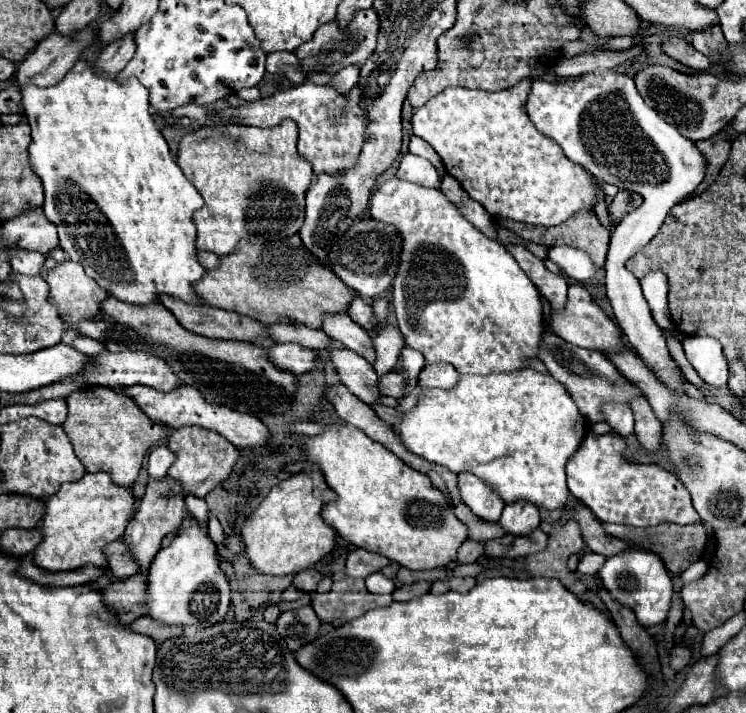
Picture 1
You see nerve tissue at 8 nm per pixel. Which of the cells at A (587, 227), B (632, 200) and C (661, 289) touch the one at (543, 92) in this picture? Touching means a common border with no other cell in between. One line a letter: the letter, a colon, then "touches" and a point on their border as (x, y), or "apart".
A: touches (607, 248)
B: touches (636, 208)
C: touches (648, 305)

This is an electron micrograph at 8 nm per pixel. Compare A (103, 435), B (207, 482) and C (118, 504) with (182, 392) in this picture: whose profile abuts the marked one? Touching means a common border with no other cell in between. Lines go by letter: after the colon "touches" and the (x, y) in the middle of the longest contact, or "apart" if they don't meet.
A: touches (144, 411)
B: touches (208, 429)
C: apart

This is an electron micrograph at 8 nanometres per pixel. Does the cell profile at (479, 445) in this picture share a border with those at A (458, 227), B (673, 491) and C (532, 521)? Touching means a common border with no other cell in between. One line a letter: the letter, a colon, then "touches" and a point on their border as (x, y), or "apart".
A: touches (493, 371)
B: touches (568, 461)
C: touches (527, 502)

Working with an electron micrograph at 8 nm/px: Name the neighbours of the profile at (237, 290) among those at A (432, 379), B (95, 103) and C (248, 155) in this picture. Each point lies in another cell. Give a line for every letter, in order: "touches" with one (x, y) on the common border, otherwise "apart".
A: apart
B: touches (193, 287)
C: touches (257, 243)

